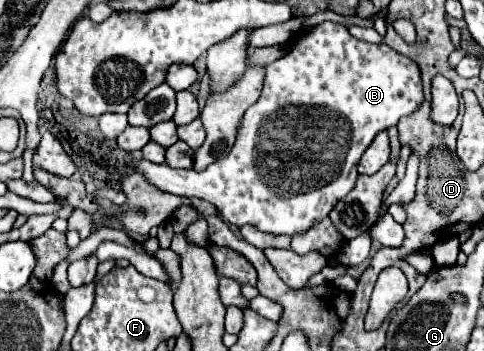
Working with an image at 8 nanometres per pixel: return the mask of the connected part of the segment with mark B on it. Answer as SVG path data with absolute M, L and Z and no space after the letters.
M324 21L296 35L292 51L266 67L262 95L246 111L238 139L224 159L218 159L204 171L172 169L146 159L136 163L134 169L142 171L162 191L212 203L230 225L254 225L274 235L296 235L328 217L336 201L352 191L358 177L356 165L372 139L396 125L402 115L414 113L420 103L422 81L416 63L392 51L386 43L364 43L352 37L344 25Z

